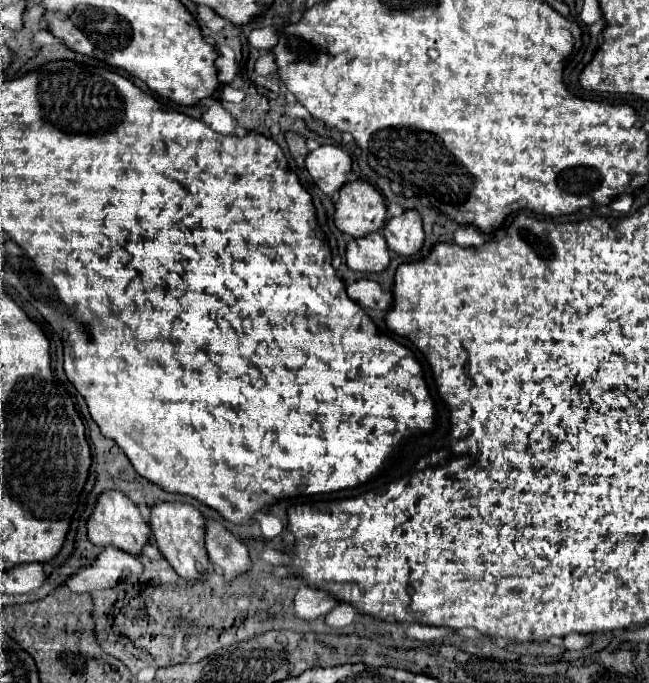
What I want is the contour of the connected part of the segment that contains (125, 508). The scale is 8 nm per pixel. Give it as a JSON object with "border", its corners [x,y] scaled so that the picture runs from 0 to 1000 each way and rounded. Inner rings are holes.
{"border":[[[166,719],[160,725],[154,725],[151,731],[151,739],[136,763],[136,786],[145,798],[151,801],[179,801],[179,804],[188,804],[194,810],[203,810],[203,813],[216,813],[219,810],[219,801],[231,795],[231,786],[234,786],[234,777],[231,777],[231,766],[219,757],[216,745],[185,719]]]}

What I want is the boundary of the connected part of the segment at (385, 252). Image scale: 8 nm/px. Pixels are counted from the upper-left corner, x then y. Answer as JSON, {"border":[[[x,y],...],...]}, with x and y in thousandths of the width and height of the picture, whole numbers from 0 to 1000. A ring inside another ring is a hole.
{"border":[[[570,341],[561,350],[545,350],[533,367],[533,388],[555,400],[589,400],[601,388],[601,365],[589,341]]]}

